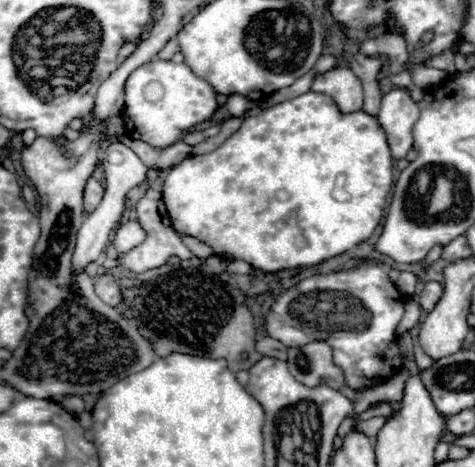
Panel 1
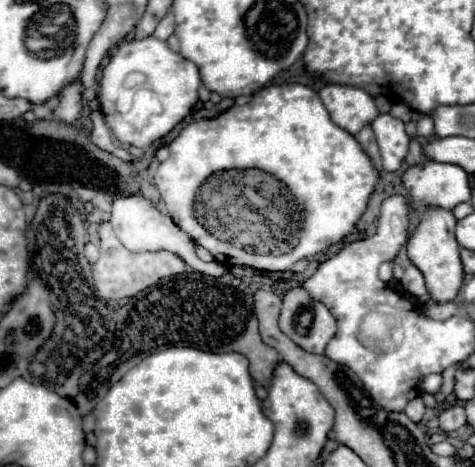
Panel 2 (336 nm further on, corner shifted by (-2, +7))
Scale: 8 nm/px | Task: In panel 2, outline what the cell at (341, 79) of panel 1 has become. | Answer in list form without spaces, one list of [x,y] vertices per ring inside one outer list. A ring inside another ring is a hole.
[[[327,83],[321,87],[319,97],[327,107],[331,119],[353,135],[357,135],[365,123],[373,121],[379,115],[373,97],[359,87]]]

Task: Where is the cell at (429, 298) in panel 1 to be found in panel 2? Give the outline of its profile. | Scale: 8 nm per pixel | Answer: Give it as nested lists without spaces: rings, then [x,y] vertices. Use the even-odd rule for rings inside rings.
[[[409,265],[409,267],[405,269],[405,277],[401,279],[401,283],[403,283],[403,287],[405,287],[411,295],[415,295],[415,297],[421,297],[421,295],[427,293],[423,273],[421,273],[415,265]]]

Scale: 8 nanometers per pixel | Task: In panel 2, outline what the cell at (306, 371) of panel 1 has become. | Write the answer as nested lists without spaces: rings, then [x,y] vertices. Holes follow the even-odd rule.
[[[297,287],[283,297],[279,329],[301,349],[321,355],[329,339],[335,335],[337,325],[323,303],[313,301],[307,291]]]

